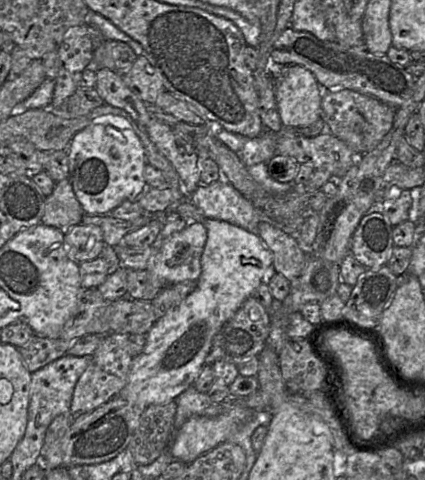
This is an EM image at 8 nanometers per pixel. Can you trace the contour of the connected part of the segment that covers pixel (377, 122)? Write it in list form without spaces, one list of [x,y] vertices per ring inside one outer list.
[[[352,90],[323,91],[322,118],[327,130],[345,142],[354,153],[366,154],[374,150],[393,125],[396,109],[375,97]]]

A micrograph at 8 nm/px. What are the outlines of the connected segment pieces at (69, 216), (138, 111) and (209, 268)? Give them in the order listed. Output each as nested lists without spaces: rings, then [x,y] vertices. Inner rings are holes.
[[[71,180],[55,184],[52,193],[45,198],[41,223],[66,234],[73,226],[81,224],[84,211],[77,200]]]
[[[96,69],[95,88],[104,103],[124,110],[138,124],[146,127],[151,120],[148,105],[130,90],[121,73],[110,69]]]
[[[204,218],[207,241],[195,289],[158,319],[146,334],[143,351],[132,358],[127,384],[119,392],[128,403],[147,408],[175,399],[194,384],[207,363],[212,341],[243,302],[254,294],[273,269],[273,252],[253,233],[227,221]]]

